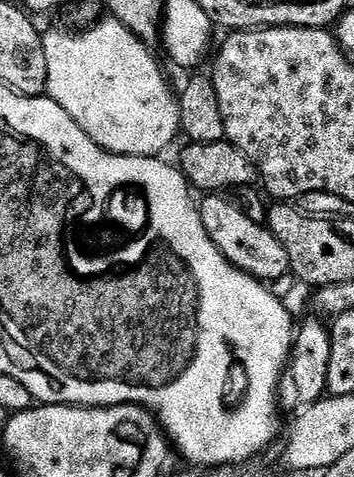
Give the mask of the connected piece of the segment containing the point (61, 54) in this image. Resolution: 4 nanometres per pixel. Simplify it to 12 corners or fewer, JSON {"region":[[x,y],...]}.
{"region":[[120,20],[43,36],[50,103],[158,157],[179,102]]}

